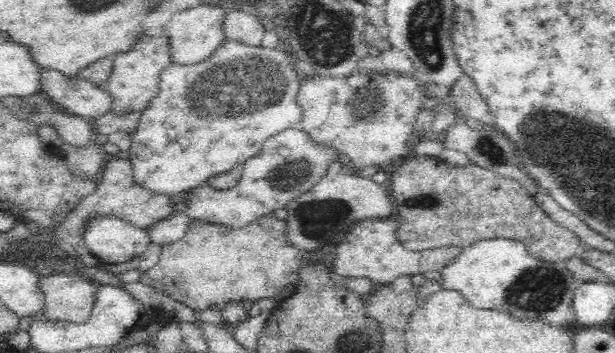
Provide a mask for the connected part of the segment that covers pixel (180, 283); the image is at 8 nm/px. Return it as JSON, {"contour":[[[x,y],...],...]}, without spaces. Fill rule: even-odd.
{"contour":[[[272,215],[259,217],[257,221],[241,229],[233,229],[227,225],[217,225],[207,221],[190,220],[185,237],[162,246],[157,264],[142,273],[139,282],[153,287],[156,291],[162,291],[165,295],[199,313],[213,307],[222,310],[228,301],[237,301],[241,304],[241,301],[245,299],[257,302],[266,297],[278,296],[287,284],[293,286],[298,282],[299,271],[302,267],[301,261],[305,257],[305,250],[295,248],[288,242],[285,231],[285,220]]]}

